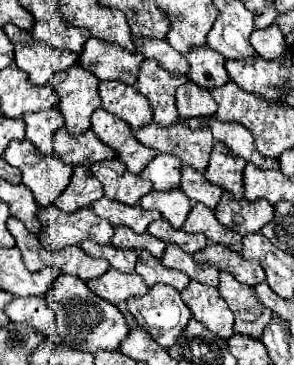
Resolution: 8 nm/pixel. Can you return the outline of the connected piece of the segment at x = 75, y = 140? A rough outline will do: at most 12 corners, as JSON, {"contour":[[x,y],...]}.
{"contour":[[93,131],[55,135],[55,155],[69,165],[89,167],[117,157]]}

